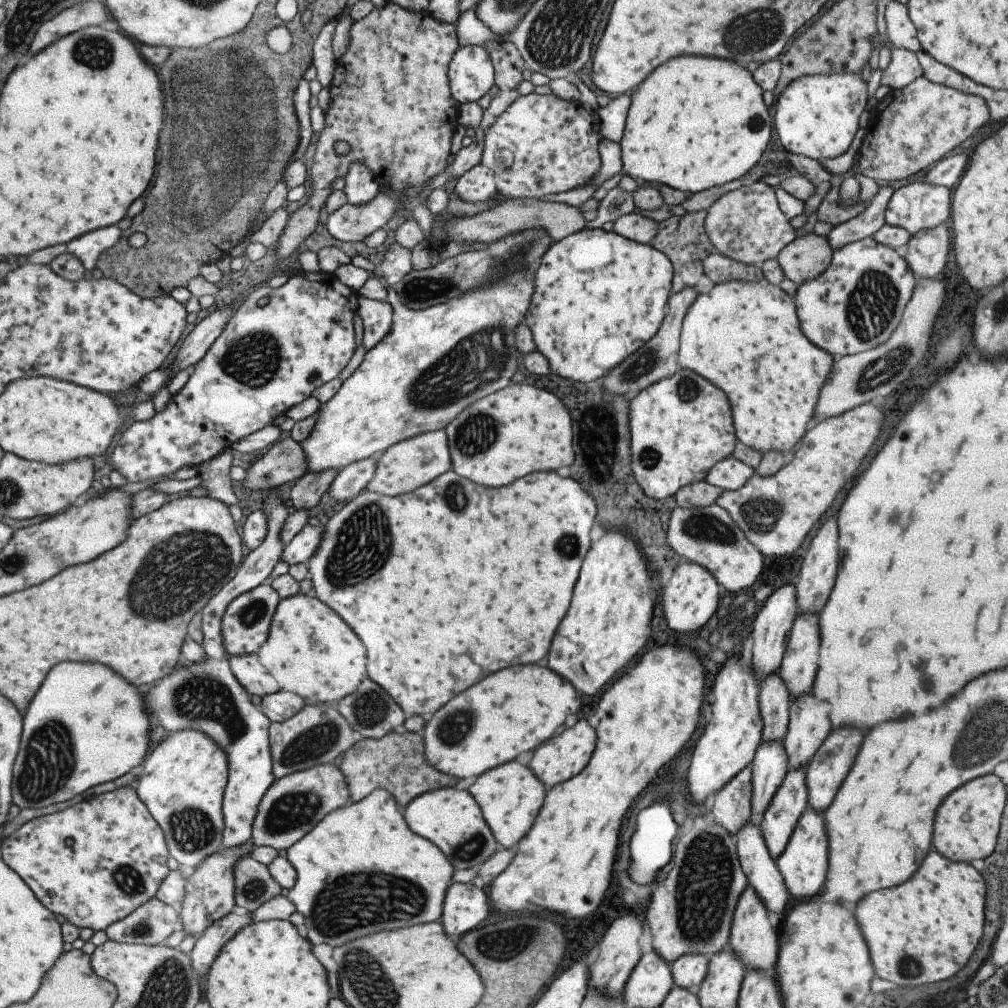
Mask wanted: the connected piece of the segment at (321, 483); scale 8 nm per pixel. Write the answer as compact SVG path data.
M327 469L318 473L307 471L296 479L296 483L290 489L291 504L296 509L305 507L307 510L317 505L321 494L328 490L338 472L337 469Z

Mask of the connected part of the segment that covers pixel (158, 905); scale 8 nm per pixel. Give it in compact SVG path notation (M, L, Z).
M153 897L121 920L112 922L104 931L109 940L118 943L159 945L174 931L178 912Z

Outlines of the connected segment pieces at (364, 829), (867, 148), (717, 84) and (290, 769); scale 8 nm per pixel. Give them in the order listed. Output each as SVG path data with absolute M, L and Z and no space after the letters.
M383 789L372 790L365 798L355 802L347 802L341 808L328 812L305 836L286 848L284 855L295 869L296 879L293 886L288 890L286 897L293 903L295 911L304 918L307 928L307 940L313 944L329 944L329 946L339 946L347 940L353 940L357 936L373 934L379 930L393 930L393 928L405 928L413 925L432 923L440 920L442 911L442 900L451 883L451 875L454 868L447 860L447 857L429 840L417 836L411 832L405 824L402 811L395 802L395 799Z
M917 77L899 90L891 89L873 107L863 127L866 134L858 148L857 166L846 176L859 173L875 182L909 179L965 142L987 120L989 111L982 98Z
M675 56L675 60L667 60L667 64L661 64L659 68L655 68L655 72L651 72L651 76L647 76L647 80L639 83L637 88L630 93L624 129L618 142L623 174L629 175L637 182L667 185L691 195L714 186L725 185L736 178L743 177L759 160L761 152L767 146L767 140L769 140L769 134L773 128L772 115L767 113L767 107L763 103L761 93L762 90L755 84L752 74L743 65L736 62L719 60L719 58L705 58L705 56Z
M335 704L305 705L290 719L280 723L270 722L268 736L275 779L315 765L332 763L337 755L344 754L358 739L347 721L337 712Z

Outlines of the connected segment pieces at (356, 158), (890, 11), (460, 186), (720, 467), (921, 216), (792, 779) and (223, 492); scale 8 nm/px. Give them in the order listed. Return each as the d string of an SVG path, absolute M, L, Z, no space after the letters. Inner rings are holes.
M391 2L373 9L358 21L352 21L347 48L339 58L335 58L328 88L331 102L324 111L324 125L319 131L310 168L311 195L291 213L278 236L274 251L277 261L295 253L297 246L317 228L319 209L331 192L333 180L343 178L353 163L363 163L379 186L389 188L394 193L403 192L405 196L397 208L400 210L411 209L420 190L448 166L449 140L458 126L458 110L448 87L446 72L450 58L458 47L454 25L435 20L427 12L408 11ZM339 140L349 145L349 153L335 153L332 146Z
M890 1L884 8L885 38L897 48L914 53L921 50L907 7L900 2Z
M477 163L458 176L453 192L468 203L482 203L495 197L497 192L491 169Z
M729 456L711 466L704 480L721 490L734 491L742 487L753 475L754 469Z
M911 182L897 187L887 201L884 210L884 222L891 226L904 228L910 235L917 231L936 227L950 216L950 192L943 185L928 182Z
M803 769L785 773L757 827L770 857L775 860L785 850L799 817L807 810Z
M225 448L208 461L197 465L197 476L202 480L199 486L207 490L207 497L220 503L237 505L237 494L231 488L230 468L232 449Z

